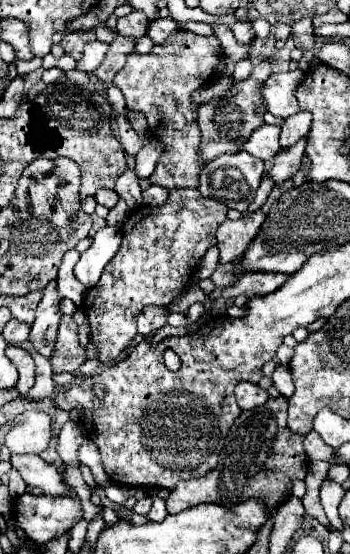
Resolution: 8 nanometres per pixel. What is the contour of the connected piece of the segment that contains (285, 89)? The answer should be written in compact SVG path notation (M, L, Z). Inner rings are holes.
M292 70L284 74L272 74L266 84L264 84L264 100L268 106L268 112L286 120L292 114L300 112L300 106L294 98L298 84L302 82L304 72L302 70Z

